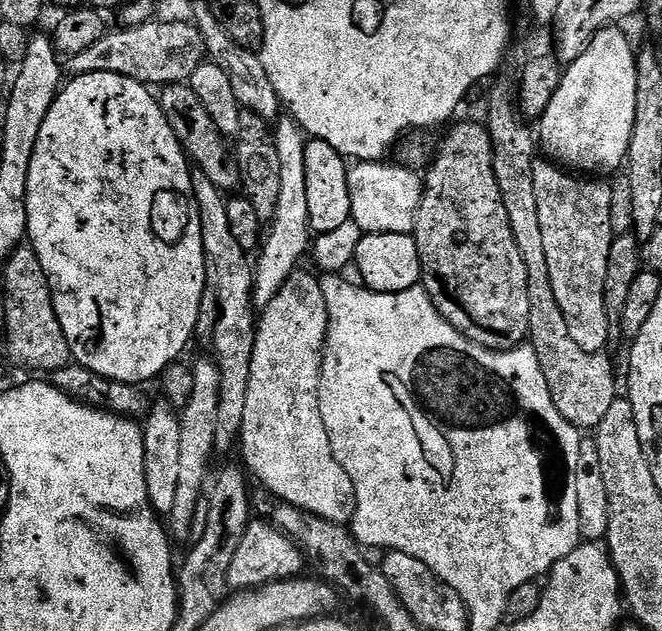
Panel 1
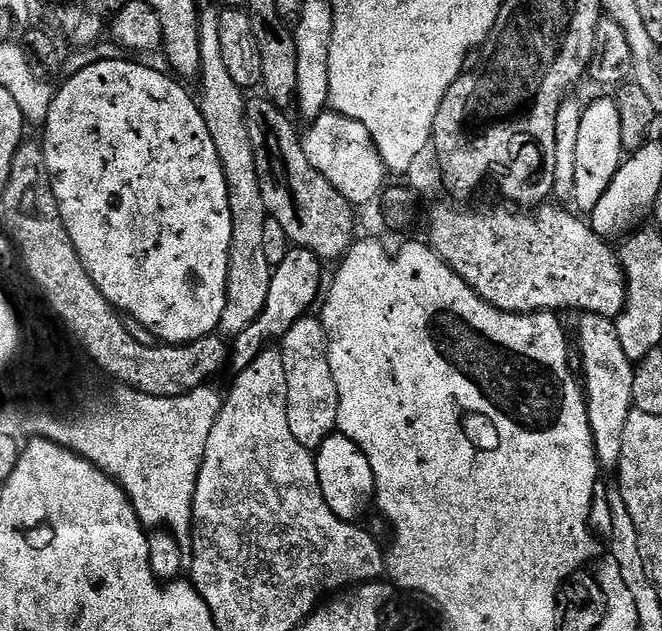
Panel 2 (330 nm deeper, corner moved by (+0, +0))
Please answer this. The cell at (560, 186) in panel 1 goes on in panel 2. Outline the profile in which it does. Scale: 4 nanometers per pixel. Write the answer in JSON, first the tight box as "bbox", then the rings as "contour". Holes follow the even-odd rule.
{"bbox":[578,314,636,466],"contour":[[[587,314],[581,315],[580,319],[580,352],[578,348],[578,356],[584,359],[584,376],[582,372],[582,387],[586,393],[586,399],[588,401],[588,417],[590,418],[590,430],[594,434],[594,442],[596,443],[596,459],[600,461],[601,465],[612,466],[619,465],[620,455],[622,454],[622,438],[624,431],[626,430],[626,422],[630,418],[634,411],[634,405],[632,399],[634,398],[634,378],[636,377],[636,368],[634,362],[626,354],[626,350],[622,350],[622,342],[618,339],[618,330],[616,329],[615,319],[606,316],[590,316]]]}

